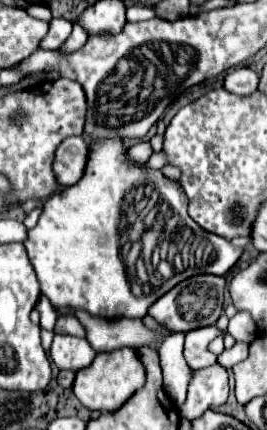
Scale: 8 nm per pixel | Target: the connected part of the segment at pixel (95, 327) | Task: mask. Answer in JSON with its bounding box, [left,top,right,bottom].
[71,308,161,352]

